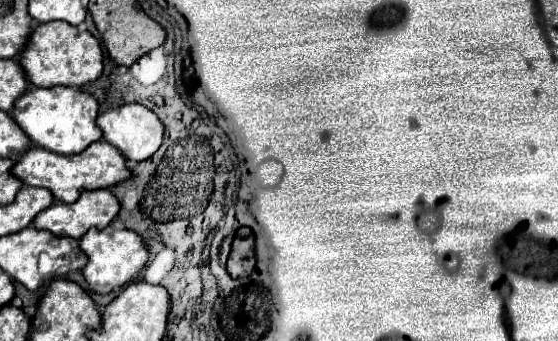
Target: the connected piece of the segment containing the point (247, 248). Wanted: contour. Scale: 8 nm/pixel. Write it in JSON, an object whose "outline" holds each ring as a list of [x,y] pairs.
{"outline":[[[236,237],[226,269],[232,277],[248,277],[256,269],[256,241],[254,237]]]}

